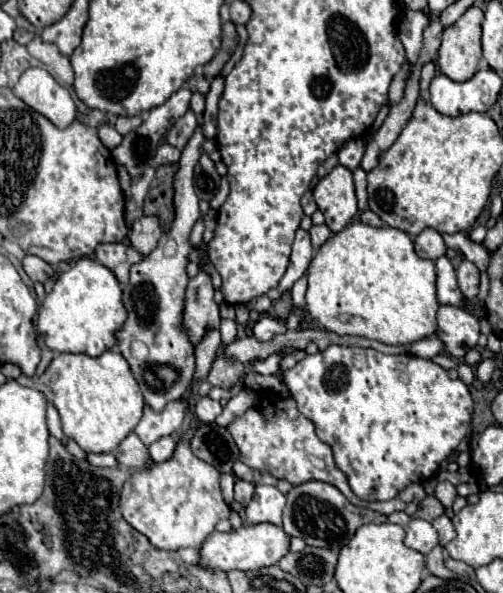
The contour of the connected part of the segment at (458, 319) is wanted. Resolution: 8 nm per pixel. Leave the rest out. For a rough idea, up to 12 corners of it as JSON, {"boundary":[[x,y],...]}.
{"boundary":[[440,304],[436,336],[454,358],[478,344],[478,318]]}

